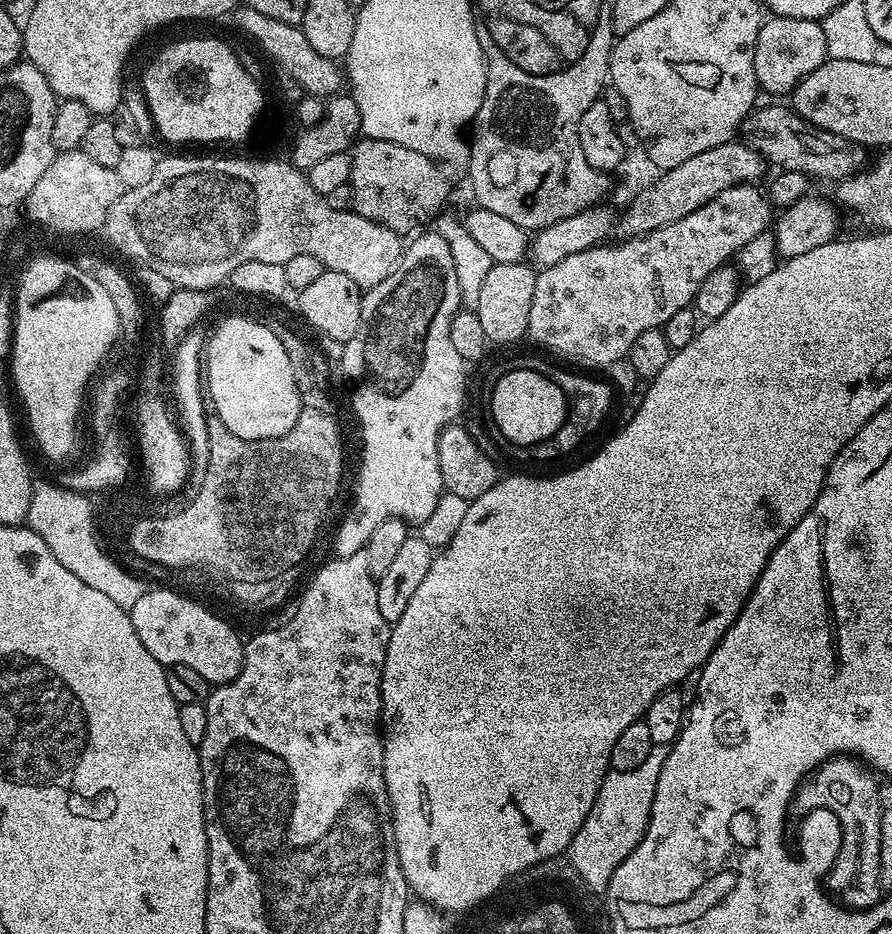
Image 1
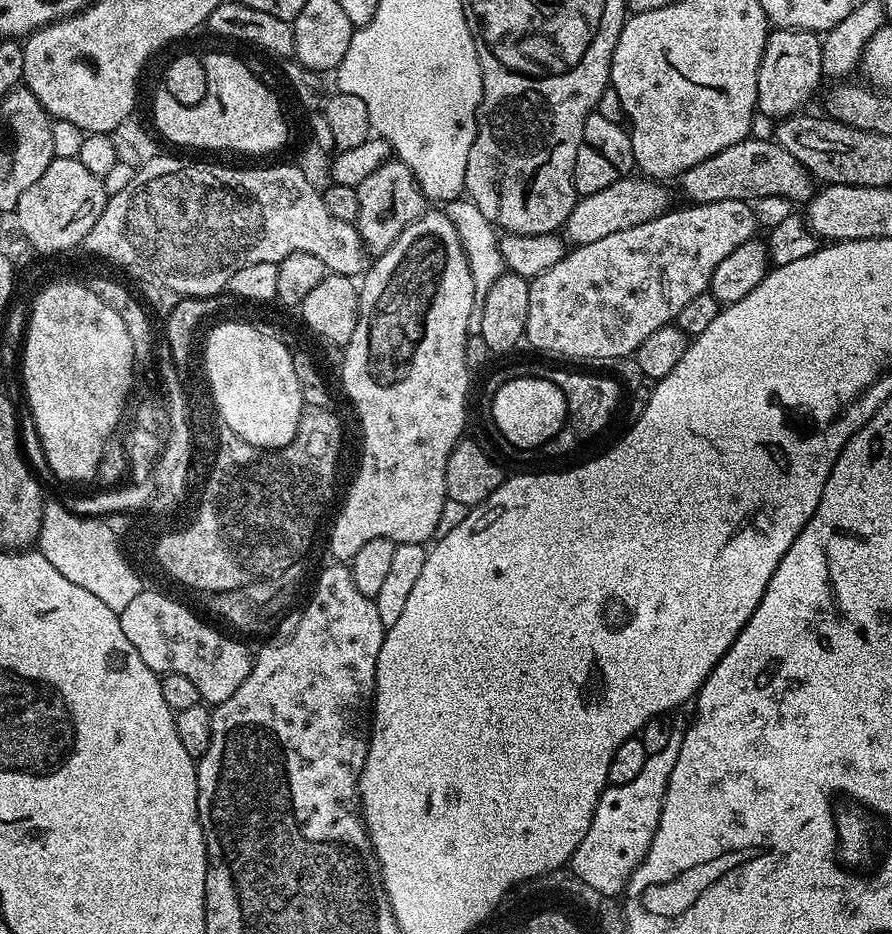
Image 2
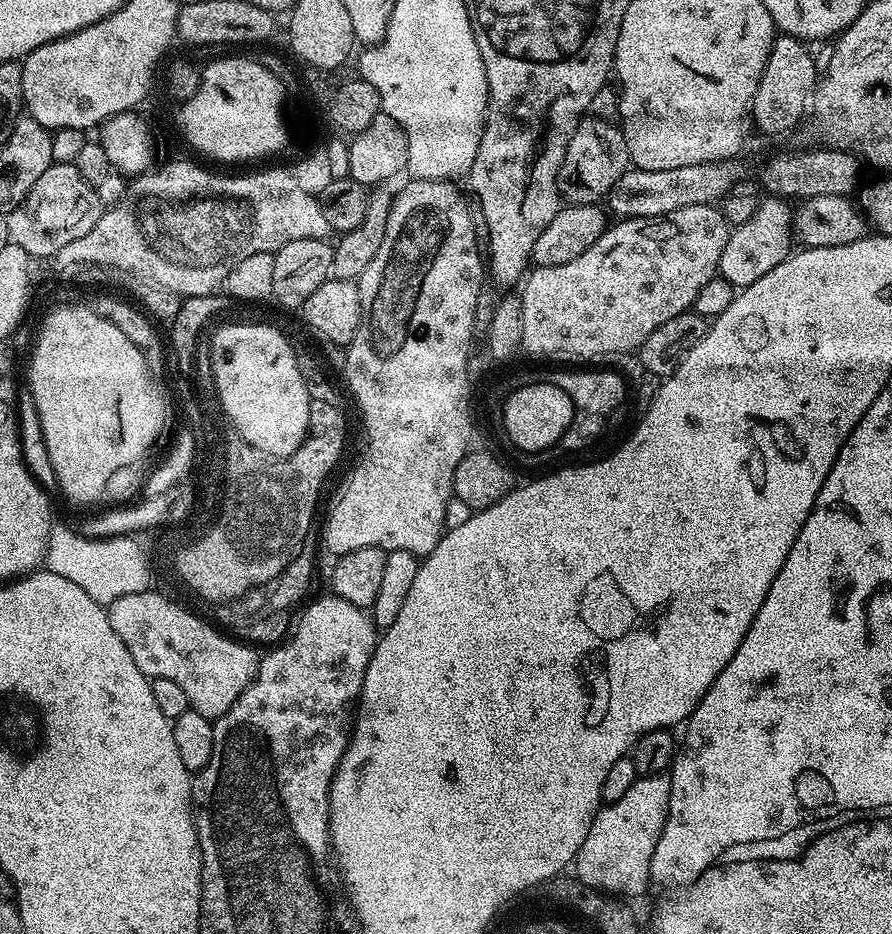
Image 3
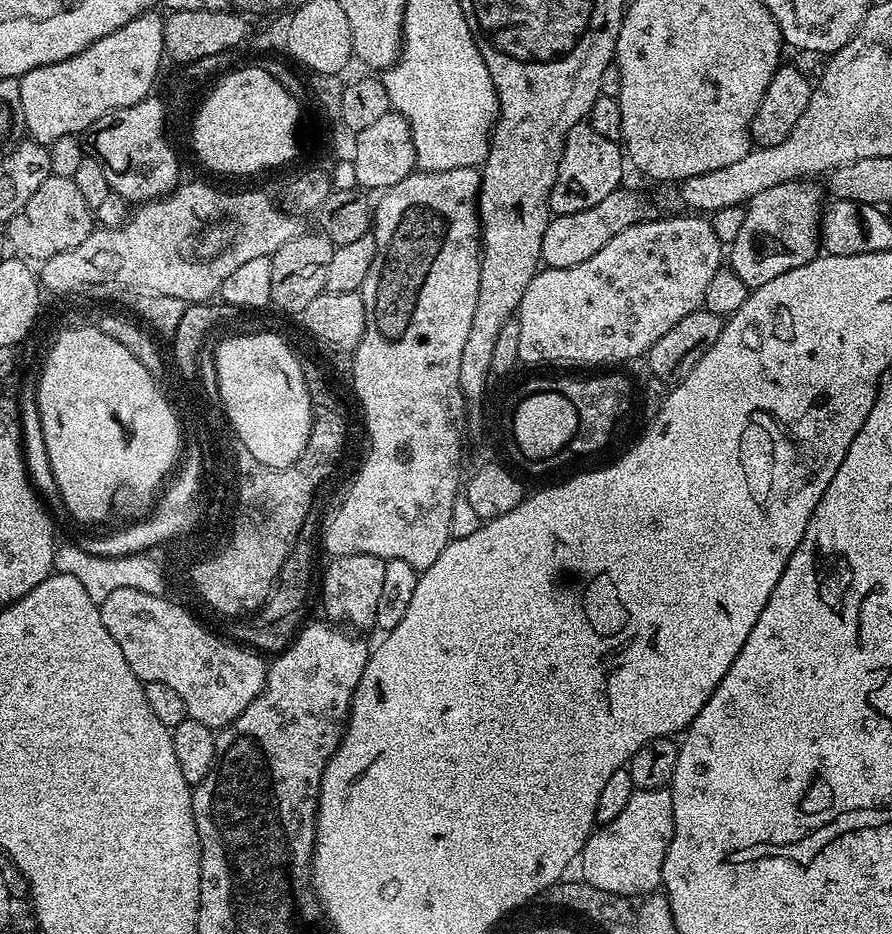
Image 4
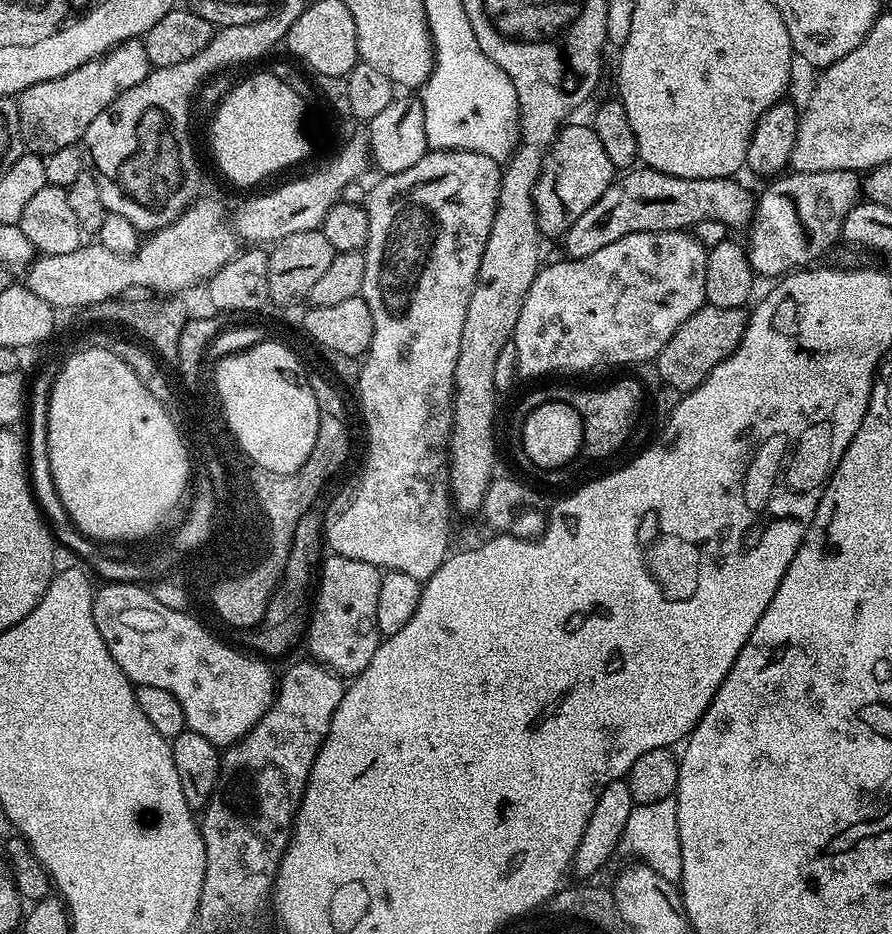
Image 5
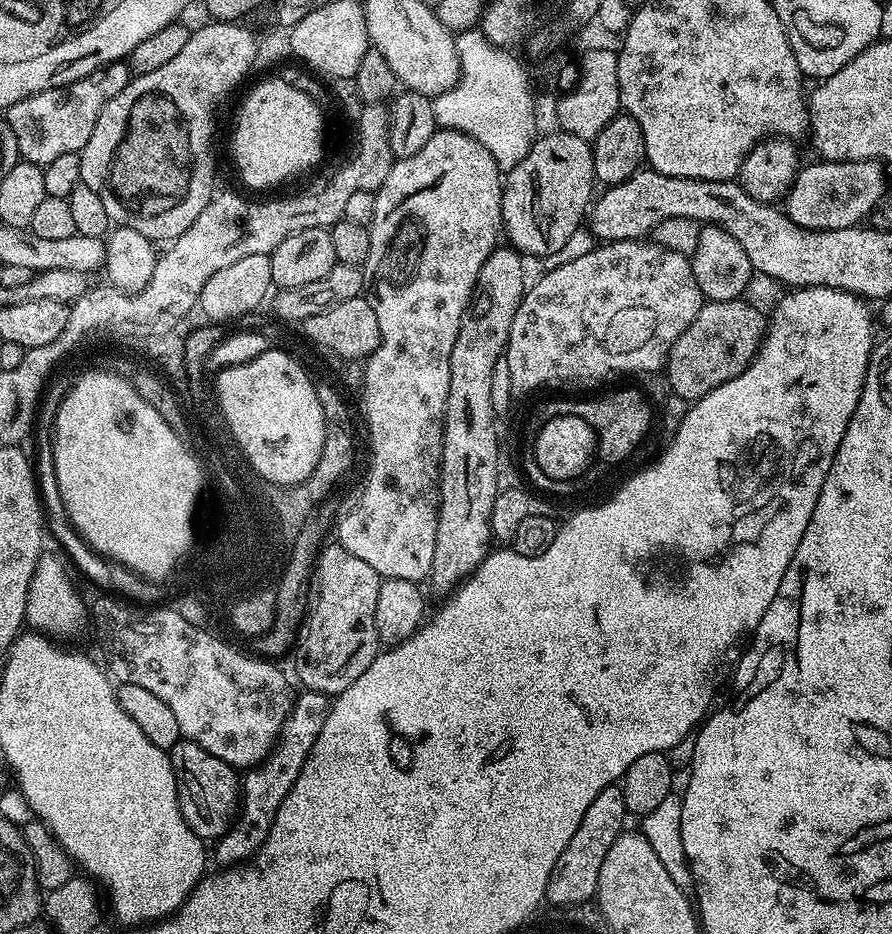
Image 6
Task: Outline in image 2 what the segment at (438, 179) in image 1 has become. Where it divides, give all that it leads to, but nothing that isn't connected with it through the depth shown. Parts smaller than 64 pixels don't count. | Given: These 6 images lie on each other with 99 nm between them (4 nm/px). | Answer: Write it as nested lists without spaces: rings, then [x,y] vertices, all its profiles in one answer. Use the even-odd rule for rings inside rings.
[[[389,158],[382,166],[378,166],[378,170],[374,170],[374,174],[362,178],[362,182],[355,189],[358,214],[354,223],[365,249],[372,254],[382,253],[394,246],[394,238],[398,238],[398,234],[402,234],[402,230],[406,230],[410,222],[423,216],[426,211],[424,191],[418,186],[410,166],[395,158]]]

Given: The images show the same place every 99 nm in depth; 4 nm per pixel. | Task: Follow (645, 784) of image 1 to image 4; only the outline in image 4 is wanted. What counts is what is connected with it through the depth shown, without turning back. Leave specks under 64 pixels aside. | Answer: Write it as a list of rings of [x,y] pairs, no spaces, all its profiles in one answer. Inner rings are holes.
[[[637,788],[633,791],[630,802],[626,802],[622,814],[618,814],[618,818],[614,818],[610,823],[597,827],[584,843],[578,860],[578,868],[580,864],[582,870],[580,872],[581,879],[598,890],[618,893],[619,896],[627,898],[634,897],[634,894],[644,896],[653,893],[661,885],[662,863],[665,862],[666,850],[670,846],[670,838],[673,834],[674,802],[671,791],[668,788],[659,788],[658,790]]]

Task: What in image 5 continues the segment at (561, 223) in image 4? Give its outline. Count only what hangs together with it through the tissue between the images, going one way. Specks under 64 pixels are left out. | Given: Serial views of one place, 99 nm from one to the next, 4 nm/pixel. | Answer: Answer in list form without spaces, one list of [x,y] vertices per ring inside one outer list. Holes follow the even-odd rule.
[[[636,166],[625,171],[621,178],[613,179],[606,194],[570,226],[570,230],[562,237],[564,248],[571,259],[586,258],[586,254],[594,254],[594,250],[602,250],[602,246],[610,246],[610,242],[618,242],[618,238],[626,238],[626,234],[639,232],[682,232],[695,229],[698,222],[713,220],[722,222],[729,230],[747,229],[752,223],[752,214],[756,210],[756,200],[736,178],[678,178],[670,174],[662,174],[647,166]]]

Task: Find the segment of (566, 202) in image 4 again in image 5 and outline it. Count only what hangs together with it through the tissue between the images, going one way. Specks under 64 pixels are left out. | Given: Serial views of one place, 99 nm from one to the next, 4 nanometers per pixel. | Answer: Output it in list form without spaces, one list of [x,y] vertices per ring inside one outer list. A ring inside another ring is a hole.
[[[587,123],[572,124],[556,133],[556,140],[544,155],[544,165],[536,179],[532,191],[536,207],[536,221],[545,237],[563,237],[565,232],[606,194],[614,179],[614,169],[610,157],[598,134]]]

